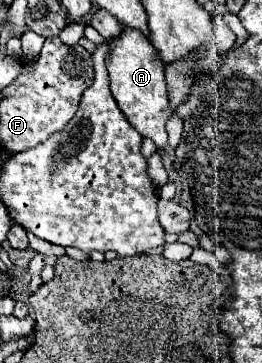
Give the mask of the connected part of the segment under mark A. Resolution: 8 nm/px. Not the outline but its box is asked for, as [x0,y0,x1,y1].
[105,30,171,150]

